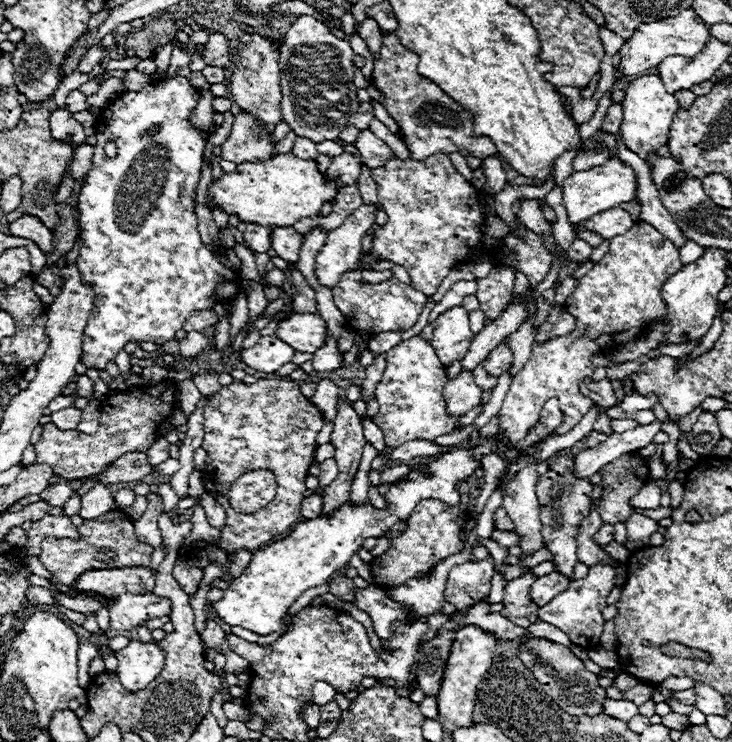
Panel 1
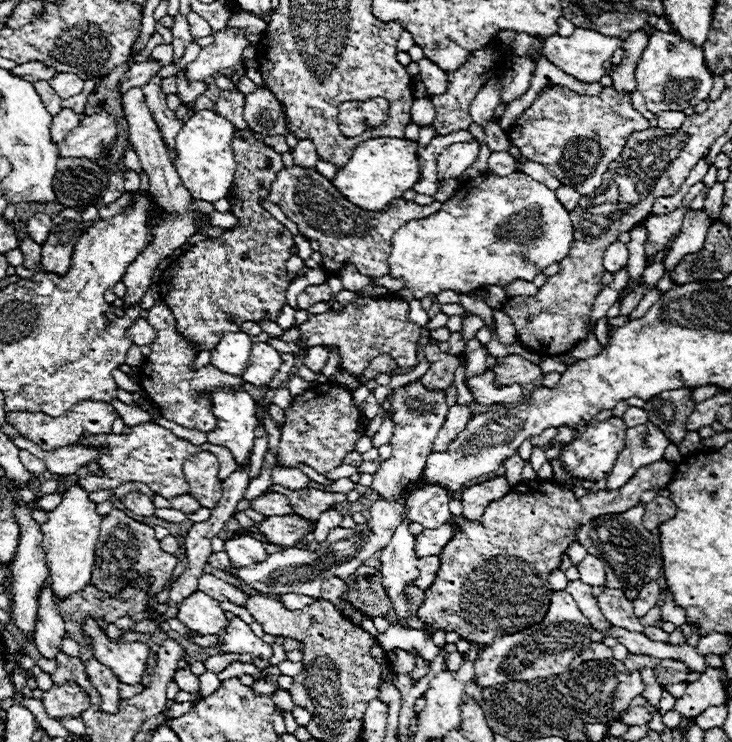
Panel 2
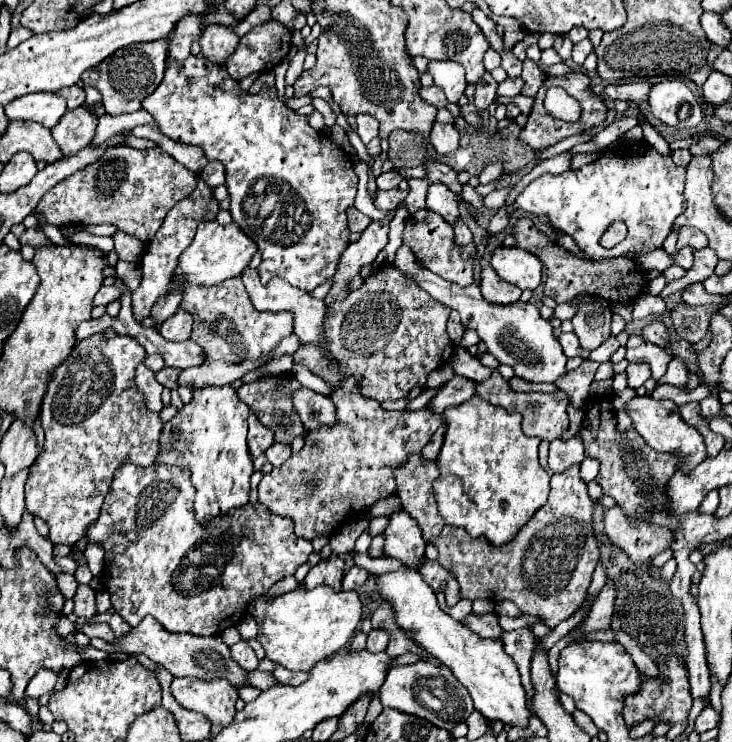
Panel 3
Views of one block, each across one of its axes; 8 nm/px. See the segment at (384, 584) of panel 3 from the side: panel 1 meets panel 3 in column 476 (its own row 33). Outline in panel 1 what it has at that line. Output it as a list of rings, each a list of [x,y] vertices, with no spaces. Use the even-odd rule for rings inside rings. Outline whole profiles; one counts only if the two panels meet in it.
[[[686,8],[682,10],[678,16],[672,18],[664,18],[658,22],[650,22],[650,24],[640,24],[634,32],[634,36],[630,40],[624,42],[624,46],[620,48],[620,72],[624,76],[638,76],[640,72],[658,66],[666,56],[686,56],[692,58],[698,52],[704,50],[704,46],[710,40],[710,30],[706,26],[706,22],[692,10]]]

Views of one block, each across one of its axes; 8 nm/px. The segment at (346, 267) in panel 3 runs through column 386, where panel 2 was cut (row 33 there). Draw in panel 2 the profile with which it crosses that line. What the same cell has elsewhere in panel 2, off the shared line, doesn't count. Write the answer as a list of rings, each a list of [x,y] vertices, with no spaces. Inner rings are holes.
[[[222,30],[216,34],[216,40],[210,46],[204,46],[194,62],[186,66],[186,78],[204,82],[208,76],[232,68],[242,62],[242,50],[250,42],[240,30]]]

